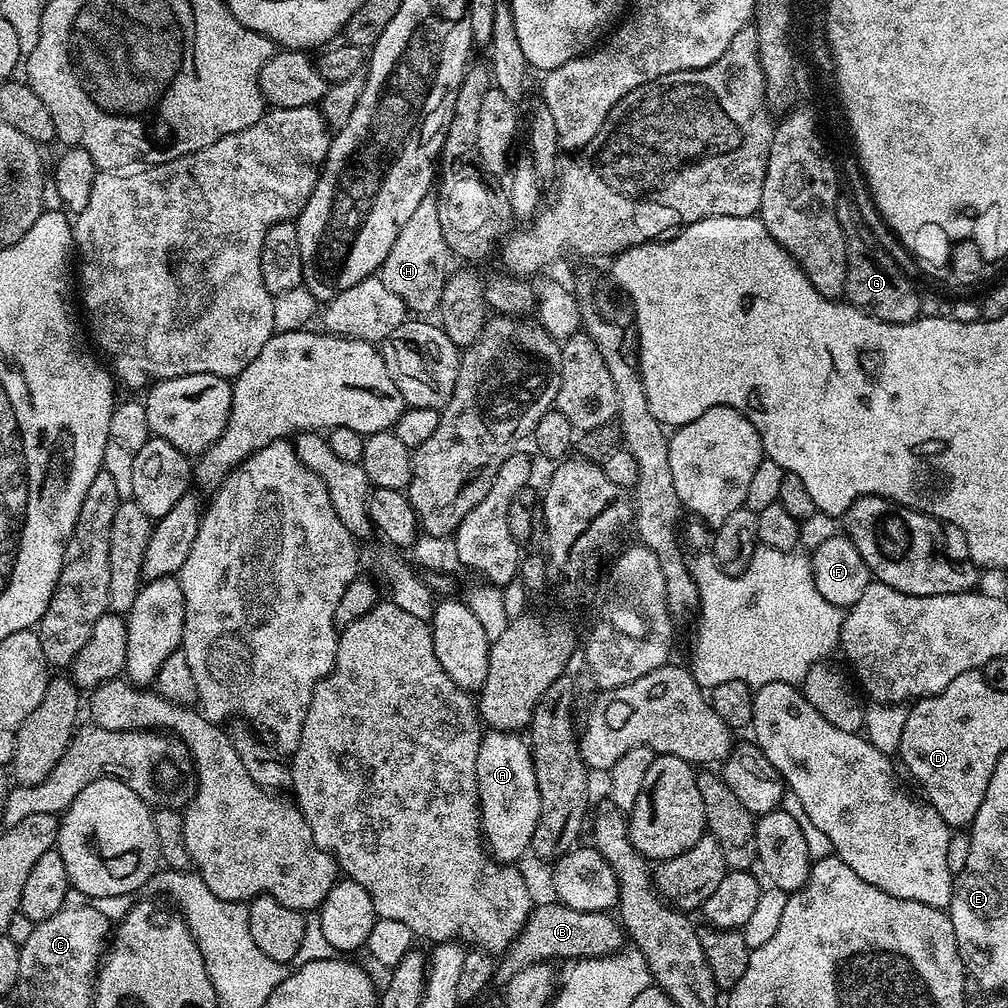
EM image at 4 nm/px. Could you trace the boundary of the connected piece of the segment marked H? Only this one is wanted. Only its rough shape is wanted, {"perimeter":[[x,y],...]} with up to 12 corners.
{"perimeter":[[435,199],[398,230],[379,270],[416,314],[435,313],[450,275]]}

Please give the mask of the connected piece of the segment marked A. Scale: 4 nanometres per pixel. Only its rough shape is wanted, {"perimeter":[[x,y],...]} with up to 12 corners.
{"perimeter":[[516,732],[481,735],[476,781],[486,847],[532,847],[540,795]]}

